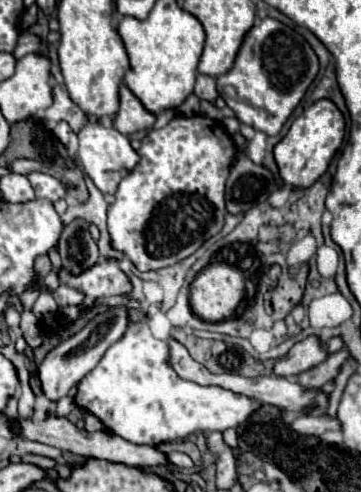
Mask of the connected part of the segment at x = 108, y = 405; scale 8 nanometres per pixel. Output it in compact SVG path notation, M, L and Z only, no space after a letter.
M131 324L125 336L105 352L99 366L79 382L75 402L97 416L113 434L127 442L147 446L173 442L193 432L223 432L227 428L237 428L261 406L255 398L179 378L169 366L167 342L153 338L145 324Z

